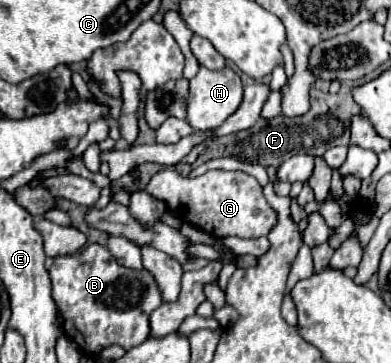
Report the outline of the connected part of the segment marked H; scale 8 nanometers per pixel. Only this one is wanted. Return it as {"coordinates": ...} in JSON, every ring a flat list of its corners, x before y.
{"coordinates":[[200,67,196,77,190,79,190,97,188,97,188,113,186,121,192,125,194,131,206,131,212,127,220,127,236,107,240,107,240,99,244,93,242,79,236,71,230,67,224,67,220,71,208,71,206,67]]}

